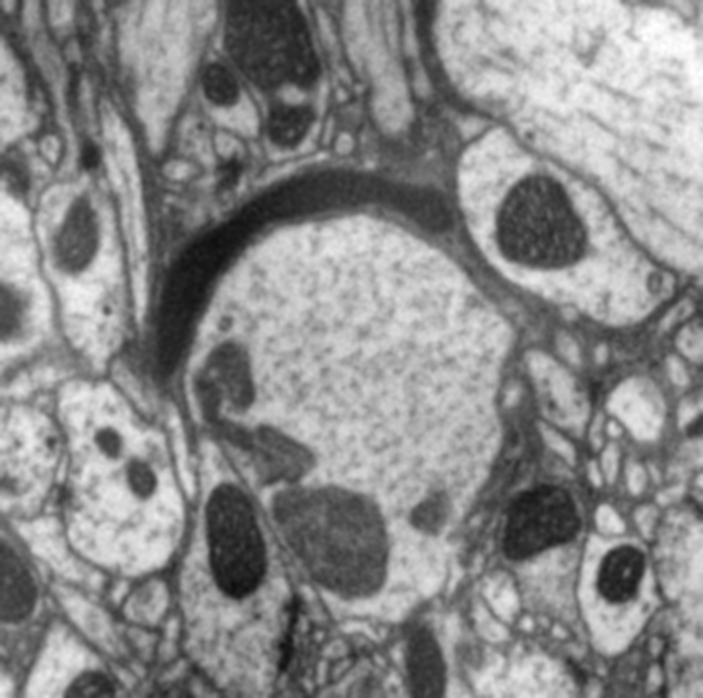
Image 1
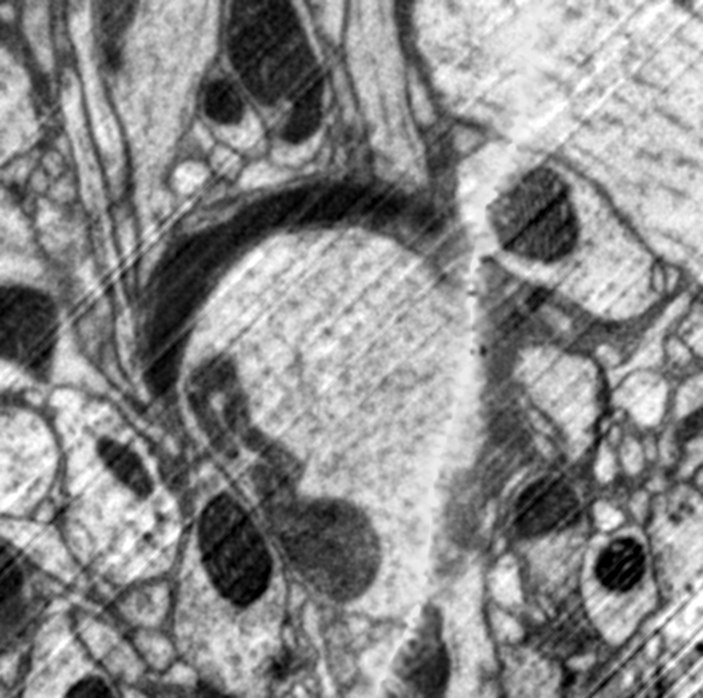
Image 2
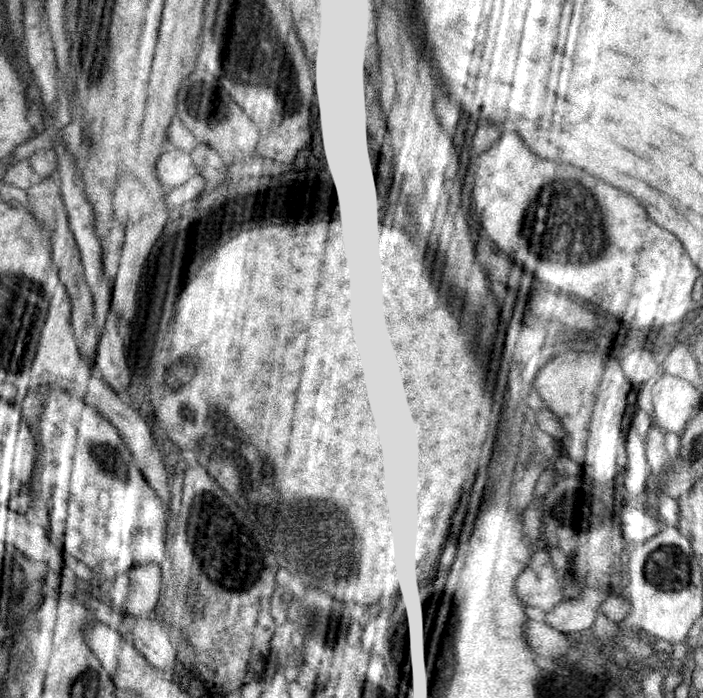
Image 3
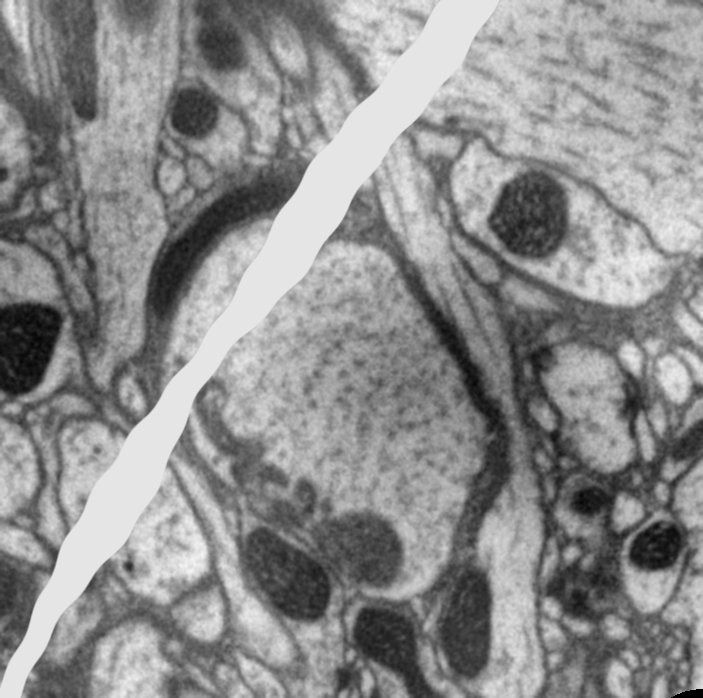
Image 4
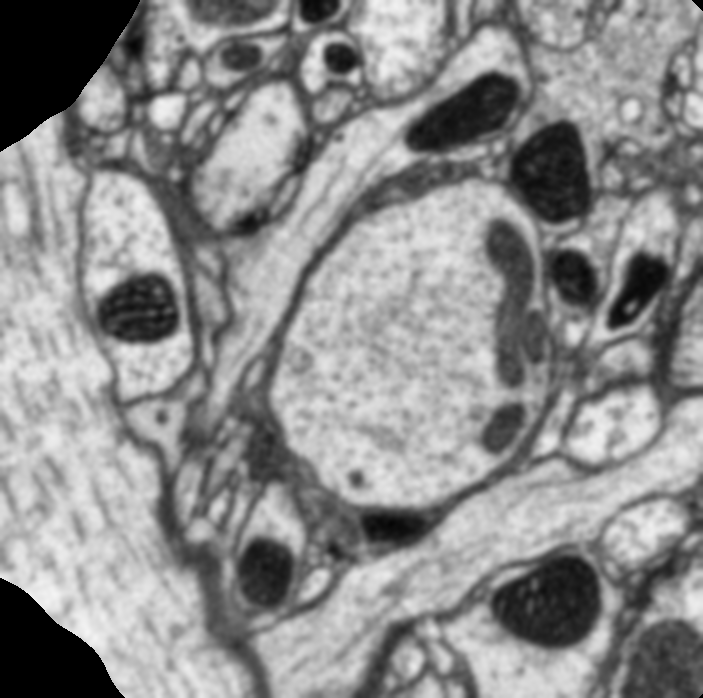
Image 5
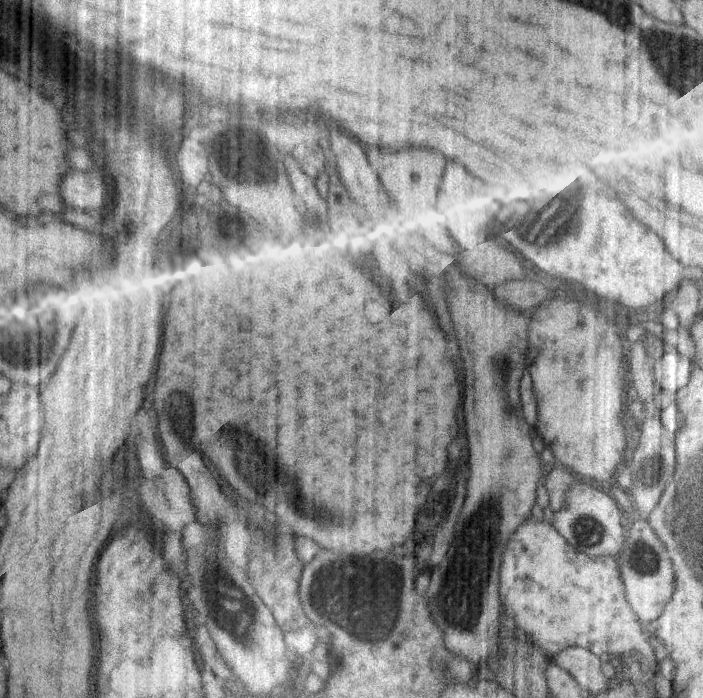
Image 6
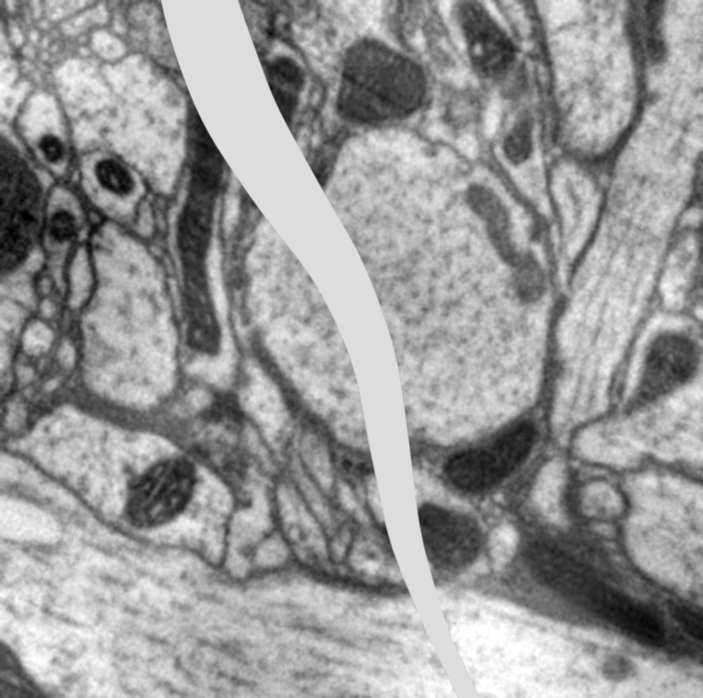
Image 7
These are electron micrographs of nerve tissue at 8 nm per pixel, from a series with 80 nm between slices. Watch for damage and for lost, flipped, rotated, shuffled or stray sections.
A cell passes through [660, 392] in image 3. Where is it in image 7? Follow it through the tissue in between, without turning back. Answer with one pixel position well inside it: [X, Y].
[37, 339]

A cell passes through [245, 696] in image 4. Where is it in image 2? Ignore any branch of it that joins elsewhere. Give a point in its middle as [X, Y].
[156, 646]

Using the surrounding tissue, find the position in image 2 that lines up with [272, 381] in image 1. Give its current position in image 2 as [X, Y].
[270, 389]

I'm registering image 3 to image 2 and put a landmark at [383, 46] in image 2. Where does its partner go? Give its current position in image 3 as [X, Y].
[406, 36]

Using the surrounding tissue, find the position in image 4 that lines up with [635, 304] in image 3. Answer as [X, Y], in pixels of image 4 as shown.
[606, 290]

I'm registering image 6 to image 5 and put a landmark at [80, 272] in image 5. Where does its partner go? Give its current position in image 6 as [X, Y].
[619, 197]

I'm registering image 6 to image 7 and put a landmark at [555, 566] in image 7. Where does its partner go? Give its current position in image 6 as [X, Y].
[149, 131]

